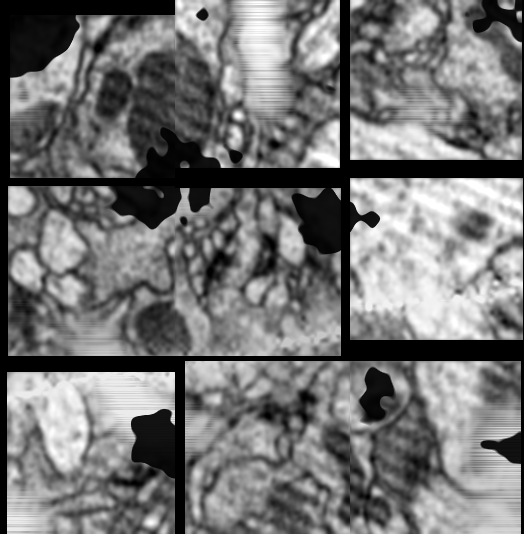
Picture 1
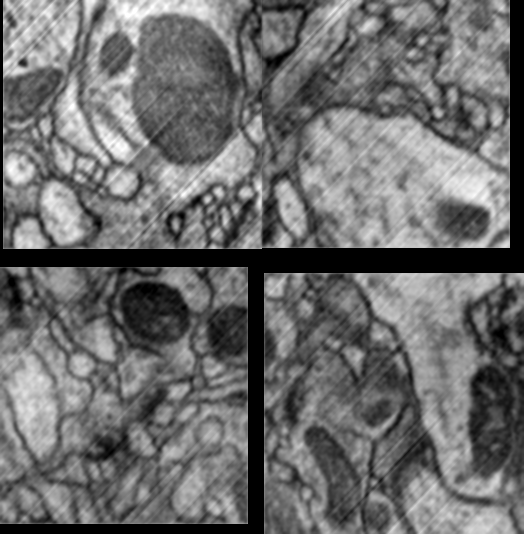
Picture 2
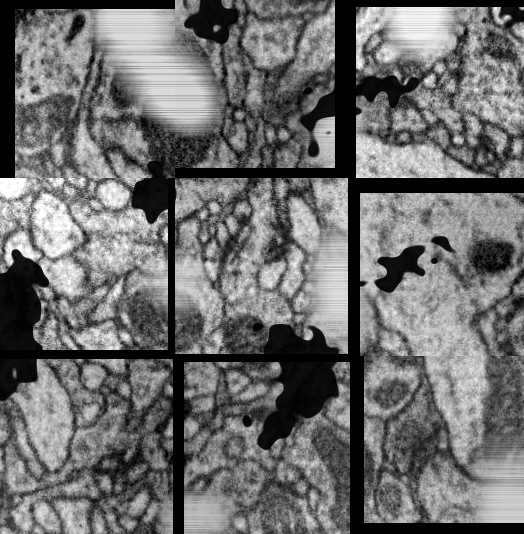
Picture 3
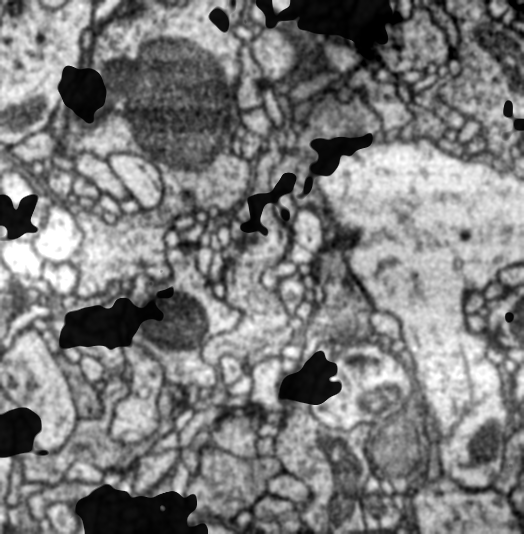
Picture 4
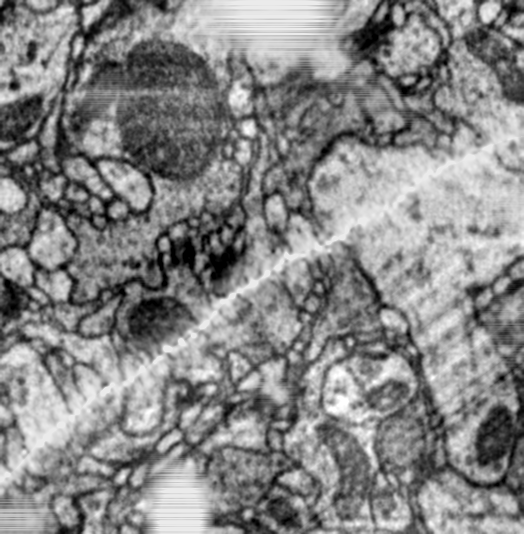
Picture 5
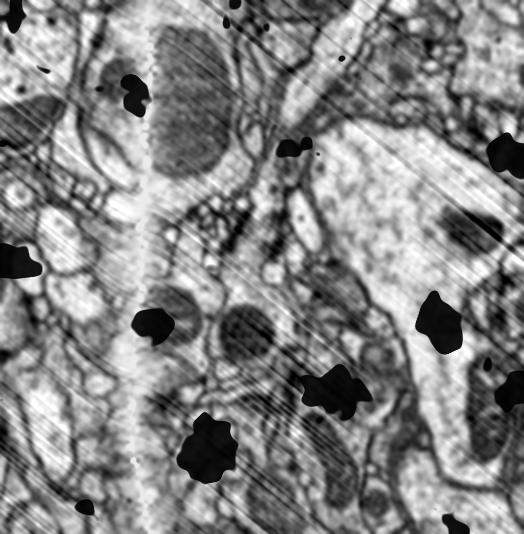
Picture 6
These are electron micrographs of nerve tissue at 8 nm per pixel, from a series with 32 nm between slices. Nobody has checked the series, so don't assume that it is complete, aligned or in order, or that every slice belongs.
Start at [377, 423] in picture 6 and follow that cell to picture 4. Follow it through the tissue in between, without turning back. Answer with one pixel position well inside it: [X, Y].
[364, 385]

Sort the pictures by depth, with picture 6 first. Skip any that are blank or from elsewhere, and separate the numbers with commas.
6, 2, 3, 1, 5, 4

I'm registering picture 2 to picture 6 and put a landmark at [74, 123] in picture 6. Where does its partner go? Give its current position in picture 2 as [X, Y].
[75, 96]

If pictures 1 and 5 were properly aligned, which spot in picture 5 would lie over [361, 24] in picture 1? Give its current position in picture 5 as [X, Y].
[362, 46]

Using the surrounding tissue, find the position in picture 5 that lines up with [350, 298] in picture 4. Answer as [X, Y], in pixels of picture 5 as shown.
[358, 292]

